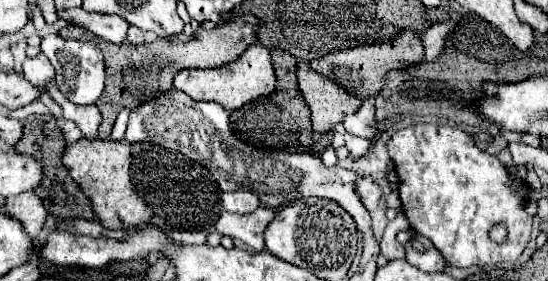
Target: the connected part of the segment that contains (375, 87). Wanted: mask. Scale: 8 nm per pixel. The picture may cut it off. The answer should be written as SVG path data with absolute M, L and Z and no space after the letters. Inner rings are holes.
M404 30L404 32L396 32L396 36L392 36L392 40L388 42L372 44L372 48L340 48L340 52L332 52L332 56L320 56L320 60L310 60L310 68L334 68L332 80L336 80L336 84L344 84L346 92L376 96L384 86L386 72L408 68L420 62L422 58L424 58L424 48L418 36L412 30Z

